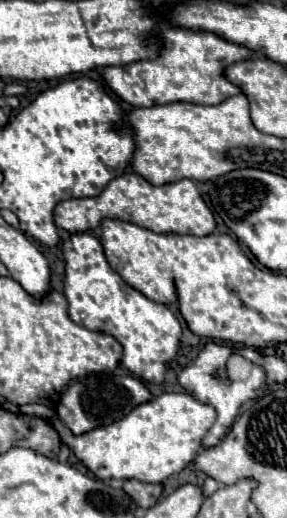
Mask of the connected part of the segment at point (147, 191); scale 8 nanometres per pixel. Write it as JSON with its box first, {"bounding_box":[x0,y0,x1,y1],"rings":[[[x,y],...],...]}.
{"bounding_box":[54,172,216,236],"rings":[[[136,172],[116,176],[100,196],[62,200],[54,208],[54,224],[68,232],[86,232],[98,228],[104,218],[126,220],[152,232],[174,232],[194,236],[212,234],[216,228],[216,220],[192,180],[178,180],[162,186],[152,186],[146,178],[142,178]]]}

